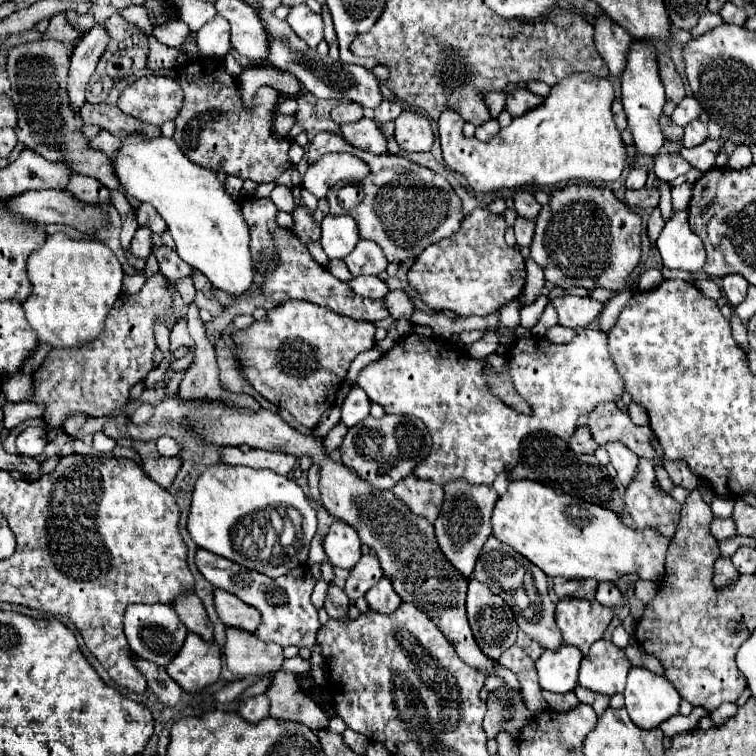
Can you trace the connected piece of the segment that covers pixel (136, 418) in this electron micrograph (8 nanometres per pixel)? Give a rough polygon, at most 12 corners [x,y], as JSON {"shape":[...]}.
{"shape":[[151,404],[141,406],[129,416],[131,424],[143,426],[153,416]]}

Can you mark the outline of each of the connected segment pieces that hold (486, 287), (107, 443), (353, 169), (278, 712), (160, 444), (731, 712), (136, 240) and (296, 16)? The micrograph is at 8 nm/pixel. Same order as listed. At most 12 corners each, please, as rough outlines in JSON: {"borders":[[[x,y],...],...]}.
{"borders":[[[475,208],[425,248],[411,286],[435,310],[489,316],[525,262],[505,218]],[[102,431],[93,435],[93,447],[98,452],[108,453],[115,448],[111,438]],[[325,154],[307,168],[303,188],[325,198],[337,180],[357,182],[367,164],[353,154]],[[277,672],[267,690],[271,716],[317,732],[329,714],[303,690],[297,674]],[[165,434],[157,440],[157,450],[165,457],[183,452],[179,440]],[[725,702],[709,714],[713,726],[723,726],[737,714],[737,702]],[[139,226],[131,240],[131,254],[151,254],[151,232]],[[297,4],[287,16],[289,26],[311,48],[323,40],[321,14]]]}

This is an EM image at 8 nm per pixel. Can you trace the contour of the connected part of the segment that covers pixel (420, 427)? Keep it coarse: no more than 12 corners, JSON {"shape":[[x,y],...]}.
{"shape":[[367,416],[341,460],[375,488],[393,488],[431,452],[415,416]]}

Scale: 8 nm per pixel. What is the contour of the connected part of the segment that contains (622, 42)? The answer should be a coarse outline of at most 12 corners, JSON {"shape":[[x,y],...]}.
{"shape":[[607,14],[595,18],[595,46],[613,76],[625,68],[631,34]]}

